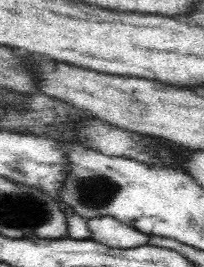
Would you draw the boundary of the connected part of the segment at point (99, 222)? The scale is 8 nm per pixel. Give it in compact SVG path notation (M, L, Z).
M101 216L87 219L89 239L103 245L119 250L137 248L148 244L151 235L139 232L122 221L111 216Z

